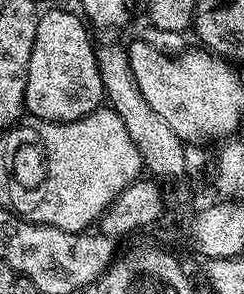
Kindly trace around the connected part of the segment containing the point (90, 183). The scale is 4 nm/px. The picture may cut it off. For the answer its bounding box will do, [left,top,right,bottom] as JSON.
[34,108,143,234]

